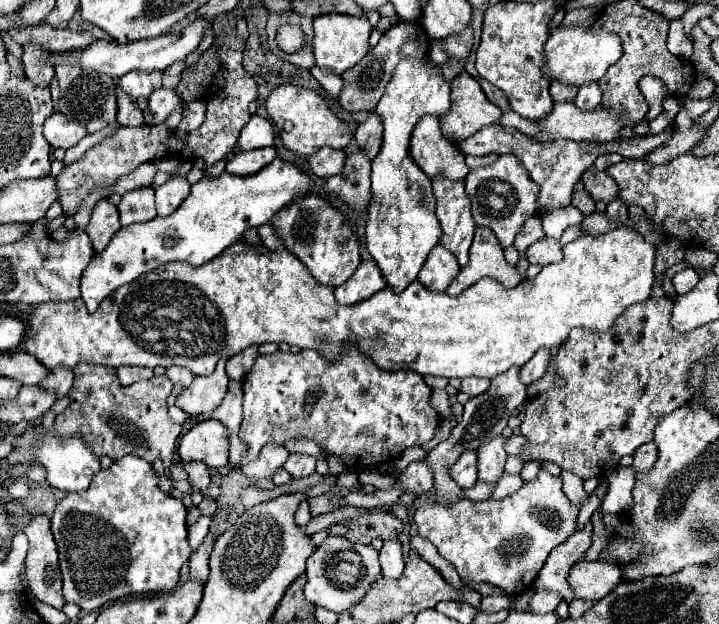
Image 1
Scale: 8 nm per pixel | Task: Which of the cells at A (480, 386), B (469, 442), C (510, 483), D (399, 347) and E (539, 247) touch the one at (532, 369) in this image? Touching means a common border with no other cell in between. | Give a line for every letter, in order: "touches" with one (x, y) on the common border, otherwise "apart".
A: apart
B: touches (520, 379)
C: apart
D: touches (533, 354)
E: apart

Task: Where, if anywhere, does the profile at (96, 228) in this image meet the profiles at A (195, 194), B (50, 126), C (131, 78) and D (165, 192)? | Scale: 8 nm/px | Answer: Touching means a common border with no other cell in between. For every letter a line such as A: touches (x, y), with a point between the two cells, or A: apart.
A: touches (109, 241)
B: apart
C: apart
D: apart

